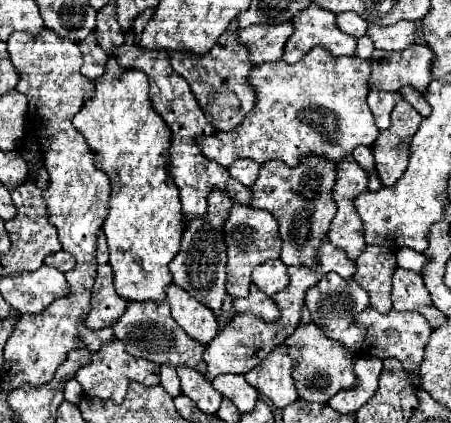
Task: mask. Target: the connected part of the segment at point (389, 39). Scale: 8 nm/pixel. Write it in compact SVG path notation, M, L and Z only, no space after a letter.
M401 20L391 26L377 26L369 24L367 36L373 40L375 48L389 50L389 52L399 52L409 48L411 42L415 42L415 24Z

